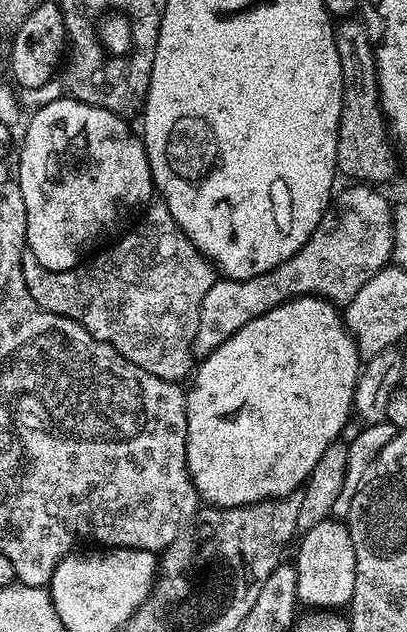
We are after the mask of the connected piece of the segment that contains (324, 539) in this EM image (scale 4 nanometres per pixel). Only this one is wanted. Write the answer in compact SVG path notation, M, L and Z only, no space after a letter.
M329 517L314 528L303 533L298 540L300 547L296 550L294 565L298 576L297 603L304 608L319 608L332 612L337 608L347 607L354 592L354 544L350 544L350 532L343 521L335 522Z

